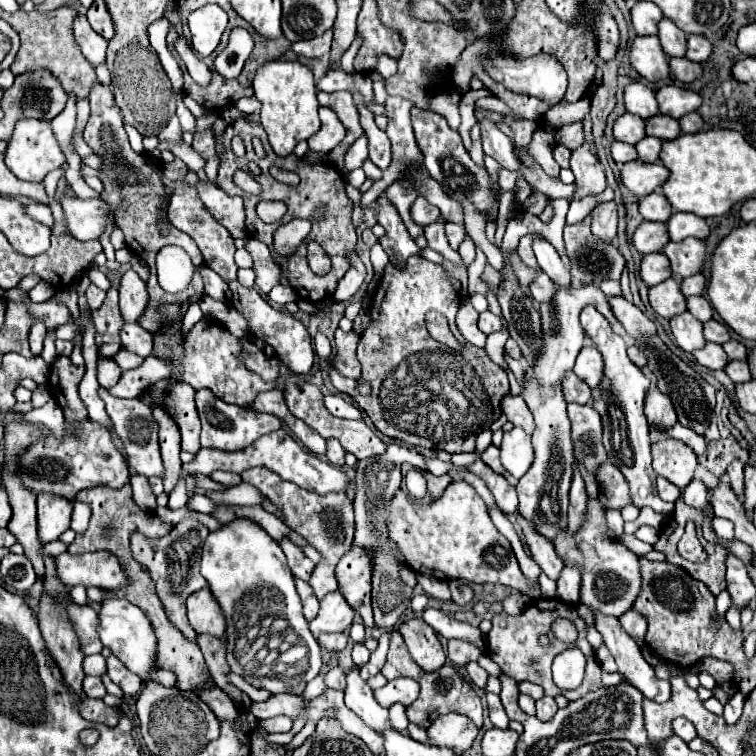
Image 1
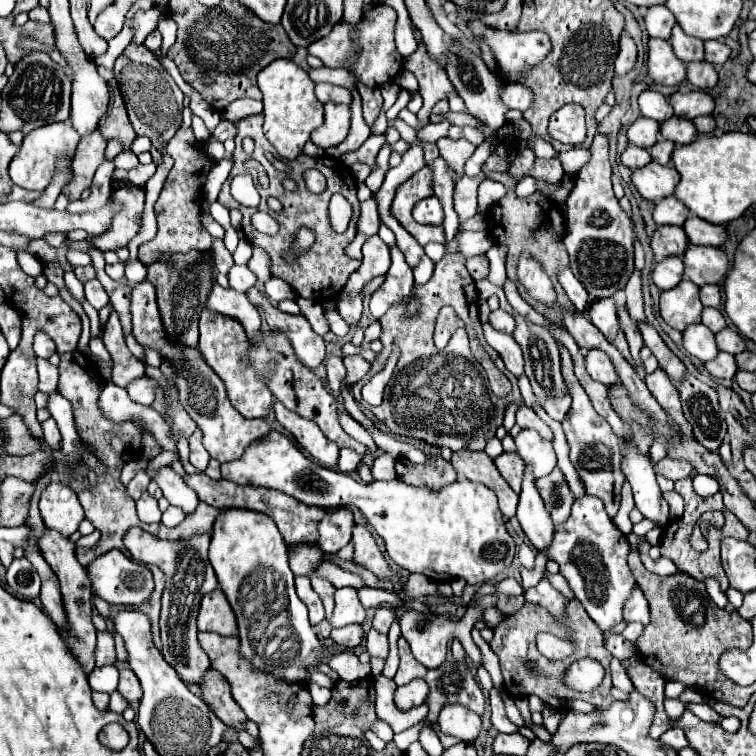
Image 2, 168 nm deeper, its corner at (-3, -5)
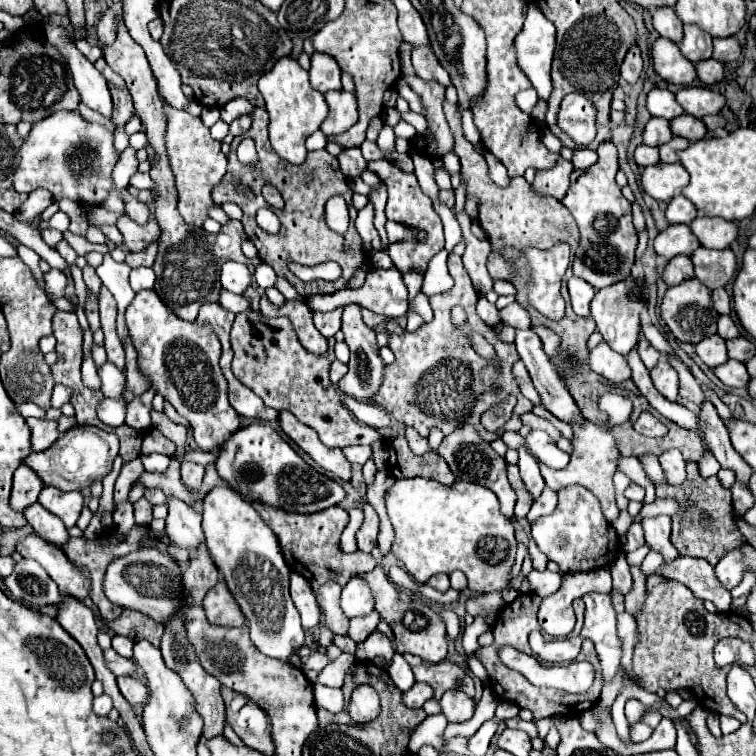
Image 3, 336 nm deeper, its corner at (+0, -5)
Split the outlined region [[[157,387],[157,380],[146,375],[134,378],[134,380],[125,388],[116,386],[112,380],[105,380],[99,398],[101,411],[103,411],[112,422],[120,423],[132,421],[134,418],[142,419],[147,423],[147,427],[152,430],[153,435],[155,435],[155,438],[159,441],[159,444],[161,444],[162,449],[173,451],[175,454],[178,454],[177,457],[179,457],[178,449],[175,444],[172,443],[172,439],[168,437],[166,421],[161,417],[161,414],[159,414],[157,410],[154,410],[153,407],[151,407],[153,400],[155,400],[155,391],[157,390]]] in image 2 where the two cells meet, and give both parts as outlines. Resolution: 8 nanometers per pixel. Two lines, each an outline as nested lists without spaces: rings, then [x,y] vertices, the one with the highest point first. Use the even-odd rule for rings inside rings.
[[[144,375],[134,378],[134,380],[125,387],[125,390],[133,402],[151,407],[153,400],[155,400],[157,387],[158,384],[155,378]]]
[[[105,380],[99,403],[101,411],[112,422],[127,422],[132,421],[134,418],[145,421],[147,427],[152,430],[153,435],[161,444],[162,449],[173,451],[179,457],[178,449],[172,443],[172,439],[168,437],[166,421],[161,417],[161,414],[154,410],[153,407],[133,402],[127,395],[125,388],[116,386],[112,380]]]

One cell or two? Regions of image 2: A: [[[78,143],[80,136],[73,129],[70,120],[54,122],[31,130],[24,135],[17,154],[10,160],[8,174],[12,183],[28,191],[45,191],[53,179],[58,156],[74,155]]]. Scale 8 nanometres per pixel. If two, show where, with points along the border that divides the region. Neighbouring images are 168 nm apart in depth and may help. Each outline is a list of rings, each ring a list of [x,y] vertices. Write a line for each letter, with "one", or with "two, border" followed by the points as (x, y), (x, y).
A: one

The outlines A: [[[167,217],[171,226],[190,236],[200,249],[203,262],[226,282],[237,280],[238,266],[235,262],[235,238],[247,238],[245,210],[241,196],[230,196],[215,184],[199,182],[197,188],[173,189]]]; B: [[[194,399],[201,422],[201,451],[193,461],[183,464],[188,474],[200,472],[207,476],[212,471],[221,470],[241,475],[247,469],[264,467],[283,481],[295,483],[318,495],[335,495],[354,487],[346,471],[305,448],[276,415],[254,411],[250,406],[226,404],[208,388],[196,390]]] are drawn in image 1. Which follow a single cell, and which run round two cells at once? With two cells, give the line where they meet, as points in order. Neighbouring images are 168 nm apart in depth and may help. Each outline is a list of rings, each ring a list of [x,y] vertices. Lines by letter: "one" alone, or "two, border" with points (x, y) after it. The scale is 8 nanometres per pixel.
A: two, border (197, 188), (196, 191), (199, 198), (207, 206), (211, 214), (234, 238)
B: two, border (283, 427), (263, 434), (240, 450), (227, 451), (211, 447), (201, 448)

